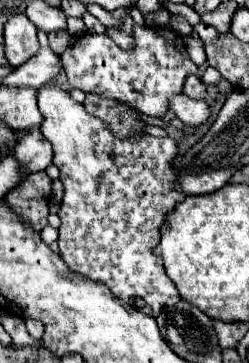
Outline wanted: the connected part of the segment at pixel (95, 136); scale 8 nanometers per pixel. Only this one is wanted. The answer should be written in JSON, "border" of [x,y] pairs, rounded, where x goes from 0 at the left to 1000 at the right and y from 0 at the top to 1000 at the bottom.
{"border":[[[221,234],[165,240],[149,278],[173,317],[165,366],[213,399],[213,449],[237,460],[261,515],[253,570],[237,570],[229,587],[245,603],[237,697],[253,719],[285,747],[430,785],[470,824],[526,835],[598,873],[631,873],[655,846],[687,846],[727,824],[695,774],[663,752],[655,713],[614,702],[614,686],[639,669],[639,625],[671,587],[743,548],[743,532],[703,504],[711,482],[695,471],[711,394],[687,377],[647,383],[614,372],[462,383],[462,372],[430,361],[422,339],[398,339],[398,328],[357,317],[325,284],[301,284],[269,251]]]}

